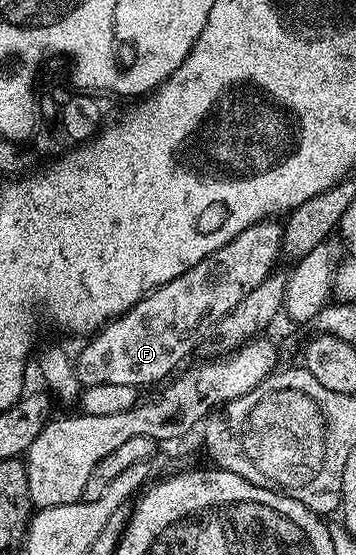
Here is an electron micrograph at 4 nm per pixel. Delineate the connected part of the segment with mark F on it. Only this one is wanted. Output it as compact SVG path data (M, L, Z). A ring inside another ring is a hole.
M266 221L243 229L239 237L215 249L215 253L199 261L199 265L187 268L162 287L153 288L130 311L110 319L90 338L93 340L78 355L76 353L78 381L85 387L106 383L133 385L140 389L147 389L152 383L164 384L178 370L176 367L189 351L185 338L208 315L214 321L229 313L247 293L270 278L269 270L281 255L283 234L282 228L275 224Z

